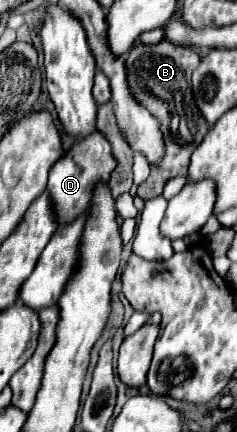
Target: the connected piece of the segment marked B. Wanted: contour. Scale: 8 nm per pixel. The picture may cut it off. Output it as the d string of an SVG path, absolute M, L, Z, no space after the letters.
M166 40L150 46L136 42L134 48L128 52L126 72L128 72L130 90L134 92L134 98L160 122L160 130L164 138L162 160L156 166L152 166L148 180L138 186L138 196L142 200L158 196L168 178L186 176L190 156L196 150L196 146L200 146L200 142L208 132L208 124L202 118L202 114L198 110L196 112L188 110L188 106L192 104L190 74L198 64L200 64L200 58L192 48L174 46Z

